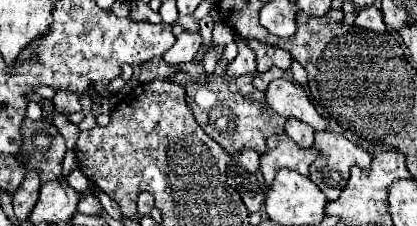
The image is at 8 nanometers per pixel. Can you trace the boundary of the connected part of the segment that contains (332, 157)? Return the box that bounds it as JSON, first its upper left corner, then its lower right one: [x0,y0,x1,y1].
[309,132,371,200]

